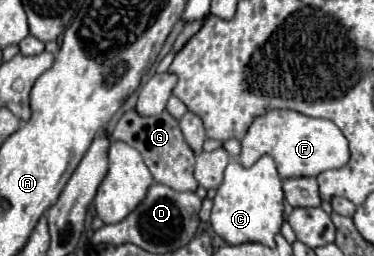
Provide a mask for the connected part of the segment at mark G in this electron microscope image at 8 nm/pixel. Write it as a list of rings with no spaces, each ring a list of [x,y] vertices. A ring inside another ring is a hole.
[[[128,110],[116,124],[114,132],[112,132],[112,138],[114,140],[120,140],[120,142],[126,142],[130,144],[132,148],[136,148],[146,166],[150,168],[152,176],[154,176],[154,182],[160,182],[160,184],[166,184],[174,190],[196,190],[198,188],[198,182],[194,178],[194,150],[186,144],[184,140],[184,134],[178,126],[178,120],[170,114],[170,112],[162,112],[162,114],[156,114],[156,116],[140,116],[136,110]]]

